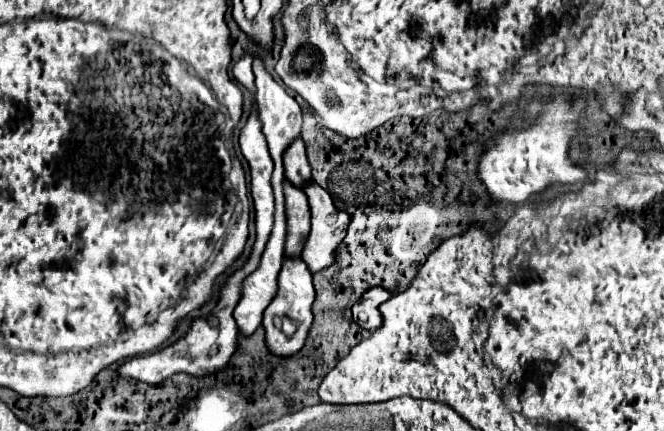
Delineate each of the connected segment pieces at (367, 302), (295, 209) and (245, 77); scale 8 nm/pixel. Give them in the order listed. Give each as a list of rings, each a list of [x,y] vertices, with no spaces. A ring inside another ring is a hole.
[[[381,286],[369,288],[361,296],[361,300],[351,308],[353,320],[365,330],[375,330],[381,324],[381,316],[379,316],[377,306],[383,304],[385,300],[389,300],[389,298],[391,298],[391,292],[387,292],[385,288],[381,288]]]
[[[285,182],[285,214],[287,214],[287,238],[285,238],[285,256],[301,256],[303,240],[309,232],[309,204],[303,190]]]
[[[245,52],[243,56],[241,56],[241,60],[233,66],[233,76],[235,76],[235,80],[243,86],[243,88],[247,88],[249,90],[249,94],[251,96],[255,96],[257,94],[257,88],[255,88],[255,82],[253,82],[253,70],[251,70],[251,54],[249,52]]]

